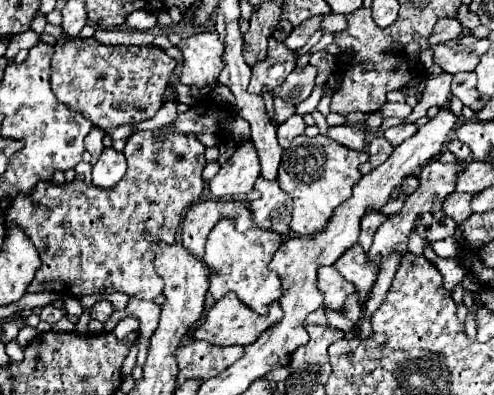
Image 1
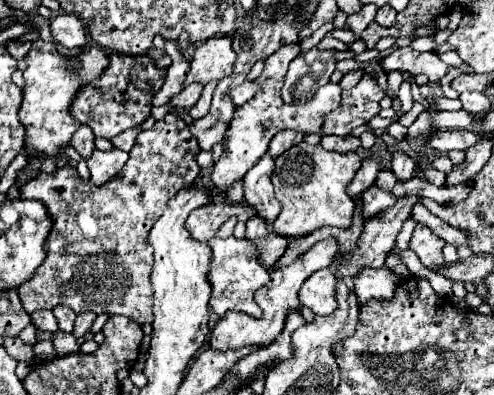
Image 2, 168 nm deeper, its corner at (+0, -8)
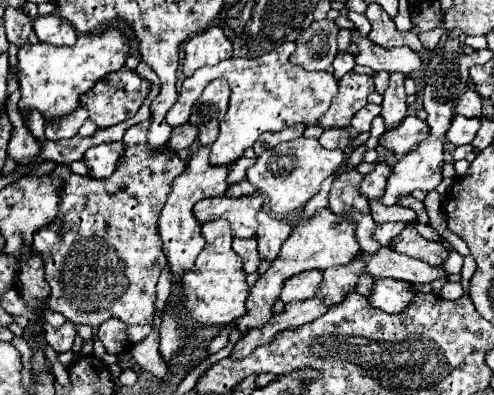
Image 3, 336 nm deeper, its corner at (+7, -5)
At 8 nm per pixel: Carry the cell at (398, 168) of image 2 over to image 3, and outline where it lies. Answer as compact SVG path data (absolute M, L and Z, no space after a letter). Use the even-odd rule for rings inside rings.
M392 73L390 85L384 91L382 101L382 117L386 121L386 129L396 127L406 117L406 93L404 93L406 73Z

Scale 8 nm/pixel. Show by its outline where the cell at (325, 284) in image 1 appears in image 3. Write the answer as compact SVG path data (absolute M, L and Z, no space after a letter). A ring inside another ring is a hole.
M304 271L304 273L298 273L294 277L290 277L284 287L282 287L282 301L284 303L290 303L290 301L304 301L304 299L312 299L320 287L320 281L322 281L322 271Z

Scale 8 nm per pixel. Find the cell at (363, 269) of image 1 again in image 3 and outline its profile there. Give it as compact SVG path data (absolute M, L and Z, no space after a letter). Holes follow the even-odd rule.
M378 279L374 281L374 289L368 301L386 313L400 313L404 311L404 307L408 307L412 297L414 297L414 289L410 283Z

